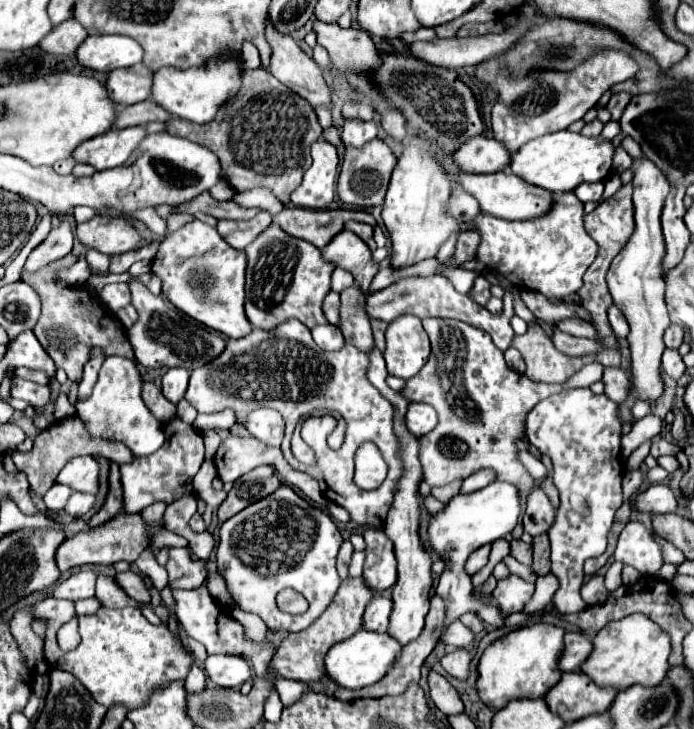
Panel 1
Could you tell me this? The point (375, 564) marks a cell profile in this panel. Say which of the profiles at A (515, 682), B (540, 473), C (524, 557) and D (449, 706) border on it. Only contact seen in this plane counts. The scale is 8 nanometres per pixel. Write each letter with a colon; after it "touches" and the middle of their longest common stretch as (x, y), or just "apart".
A: apart
B: apart
C: apart
D: apart

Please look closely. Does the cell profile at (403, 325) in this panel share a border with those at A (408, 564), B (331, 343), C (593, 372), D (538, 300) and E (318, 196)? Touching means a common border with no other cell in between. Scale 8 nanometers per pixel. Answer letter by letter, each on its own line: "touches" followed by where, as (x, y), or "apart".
A: touches (385, 362)
B: apart
C: touches (429, 353)
D: apart
E: apart

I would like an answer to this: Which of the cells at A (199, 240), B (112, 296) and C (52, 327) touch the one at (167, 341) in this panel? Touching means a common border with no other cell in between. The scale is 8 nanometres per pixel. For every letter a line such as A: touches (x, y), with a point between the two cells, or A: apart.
A: touches (188, 315)
B: touches (130, 292)
C: touches (131, 348)

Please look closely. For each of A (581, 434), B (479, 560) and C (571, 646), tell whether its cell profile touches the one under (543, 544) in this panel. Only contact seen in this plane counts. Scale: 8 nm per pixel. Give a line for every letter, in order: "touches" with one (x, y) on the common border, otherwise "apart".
A: touches (550, 552)
B: apart
C: apart

